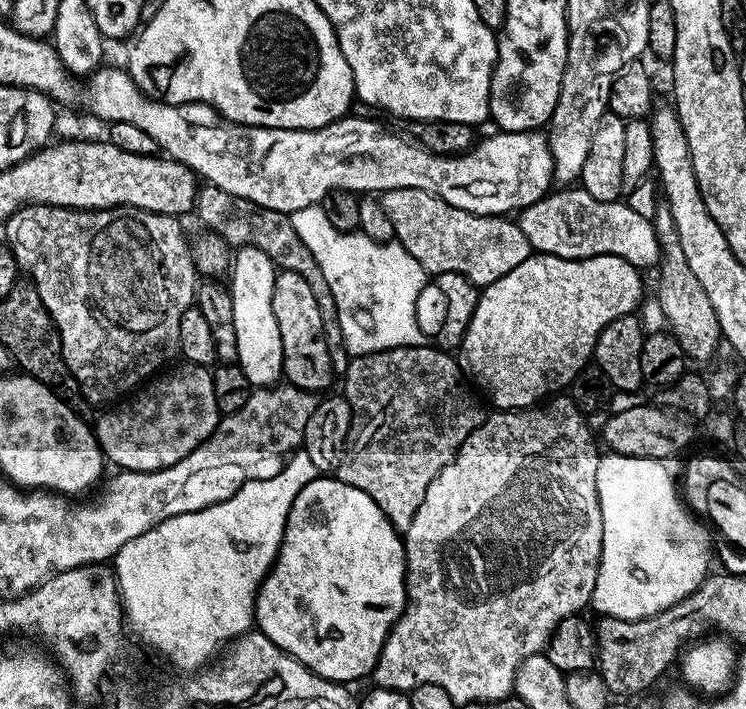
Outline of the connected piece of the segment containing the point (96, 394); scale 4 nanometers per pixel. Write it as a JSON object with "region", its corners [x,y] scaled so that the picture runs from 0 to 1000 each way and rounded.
{"region":[[[35,288],[4,317],[4,337],[13,347],[28,385],[35,386],[36,394],[42,395],[44,403],[51,409],[51,420],[56,420],[56,432],[62,432],[67,449],[75,457],[88,516],[99,528],[107,546],[107,557],[118,566],[119,571],[139,570],[143,564],[164,557],[165,553],[176,554],[184,544],[192,543],[200,533],[208,532],[221,518],[218,513],[224,508],[237,506],[241,495],[239,460],[244,460],[247,439],[259,433],[265,405],[265,385],[257,364],[255,339],[247,334],[241,316],[243,312],[237,306],[206,302],[189,293],[114,296],[111,293],[79,293],[71,288]]]}

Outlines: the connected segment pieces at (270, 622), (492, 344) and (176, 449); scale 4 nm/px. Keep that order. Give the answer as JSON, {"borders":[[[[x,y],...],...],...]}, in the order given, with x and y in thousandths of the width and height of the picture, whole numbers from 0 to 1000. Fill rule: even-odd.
{"borders":[[[[434,669],[417,677],[410,685],[405,685],[399,702],[394,702],[394,714],[389,714],[389,725],[383,731],[381,743],[381,757],[375,766],[375,780],[370,784],[365,803],[355,810],[343,839],[340,880],[357,900],[362,900],[362,906],[367,906],[367,911],[373,911],[385,925],[393,925],[401,937],[406,937],[424,953],[430,953],[433,959],[442,959],[448,965],[466,968],[471,966],[471,959],[483,959],[487,953],[489,958],[503,942],[523,889],[531,882],[536,867],[542,865],[542,846],[546,841],[547,834],[542,831],[542,763],[538,752],[532,750],[531,743],[520,735],[517,725],[512,725],[507,708],[501,708],[501,702],[496,702],[496,697],[491,697],[453,674]]],[[[709,358],[694,375],[689,375],[689,381],[684,381],[684,386],[668,392],[668,398],[647,402],[646,410],[642,413],[639,434],[630,449],[627,464],[623,467],[614,492],[614,512],[621,529],[639,549],[643,546],[660,563],[661,571],[658,574],[661,577],[696,578],[723,571],[731,561],[739,560],[765,543],[768,533],[783,520],[784,513],[795,506],[802,471],[807,465],[812,465],[812,460],[818,460],[818,454],[823,454],[823,449],[846,446],[859,433],[865,419],[862,420],[863,401],[858,396],[858,389],[861,389],[859,379],[851,378],[845,370],[839,370],[839,364],[828,364],[827,361],[792,361],[784,367],[755,367],[747,361]]],[[[247,511],[243,515],[232,525],[210,529],[176,560],[178,564],[173,570],[127,594],[126,608],[134,635],[149,653],[151,649],[157,654],[157,661],[210,666],[233,657],[233,652],[249,646],[255,635],[264,632],[290,605],[298,584],[287,567],[283,523],[272,513]]]]}

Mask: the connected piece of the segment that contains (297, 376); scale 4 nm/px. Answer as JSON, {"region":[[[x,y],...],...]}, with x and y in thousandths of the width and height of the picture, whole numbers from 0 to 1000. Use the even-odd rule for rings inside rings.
{"region":[[[371,382],[367,398],[366,440],[373,451],[378,480],[379,535],[397,547],[420,556],[440,550],[433,547],[444,544],[448,526],[442,511],[442,494],[434,475],[432,437],[426,437],[421,409],[416,409],[416,398],[410,398],[405,386]]]}

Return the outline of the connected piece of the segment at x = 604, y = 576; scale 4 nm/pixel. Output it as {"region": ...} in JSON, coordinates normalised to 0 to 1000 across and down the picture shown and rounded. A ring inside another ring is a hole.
{"region":[[[806,642],[802,652],[799,691],[802,694],[802,714],[807,722],[807,779],[804,781],[804,803],[802,804],[802,815],[799,817],[792,849],[792,856],[795,859],[800,858],[800,865],[822,869],[823,872],[839,872],[840,874],[859,874],[867,869],[881,869],[887,860],[914,849],[926,835],[936,832],[940,821],[952,811],[949,794],[954,790],[954,762],[949,757],[950,746],[937,732],[933,735],[922,729],[921,719],[924,721],[924,718],[918,715],[914,705],[914,712],[912,712],[912,705],[906,701],[906,688],[901,684],[901,671],[895,667],[895,657],[891,650],[866,646],[865,643]]]}

